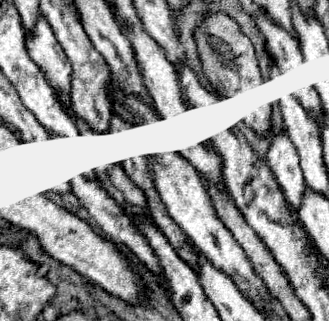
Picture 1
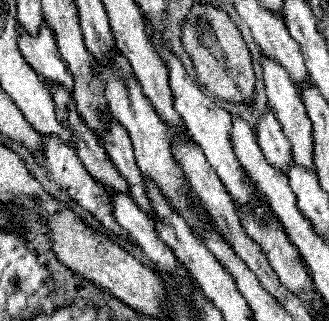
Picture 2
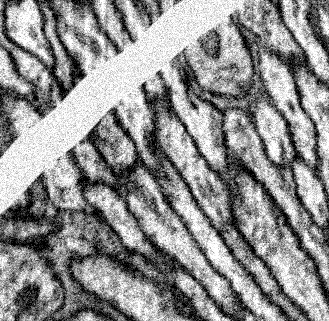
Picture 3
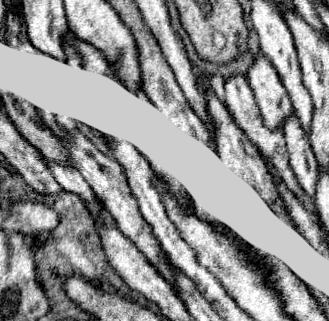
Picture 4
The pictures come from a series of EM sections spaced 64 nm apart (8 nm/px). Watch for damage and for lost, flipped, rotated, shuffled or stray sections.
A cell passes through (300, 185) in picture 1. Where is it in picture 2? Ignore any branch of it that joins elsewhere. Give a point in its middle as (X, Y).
(270, 135)

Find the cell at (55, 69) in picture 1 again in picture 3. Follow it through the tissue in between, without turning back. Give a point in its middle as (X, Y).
(24, 18)

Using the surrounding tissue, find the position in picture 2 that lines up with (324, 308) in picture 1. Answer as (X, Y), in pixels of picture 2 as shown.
(320, 300)

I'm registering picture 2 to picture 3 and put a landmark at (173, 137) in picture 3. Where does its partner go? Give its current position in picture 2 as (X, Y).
(167, 130)

